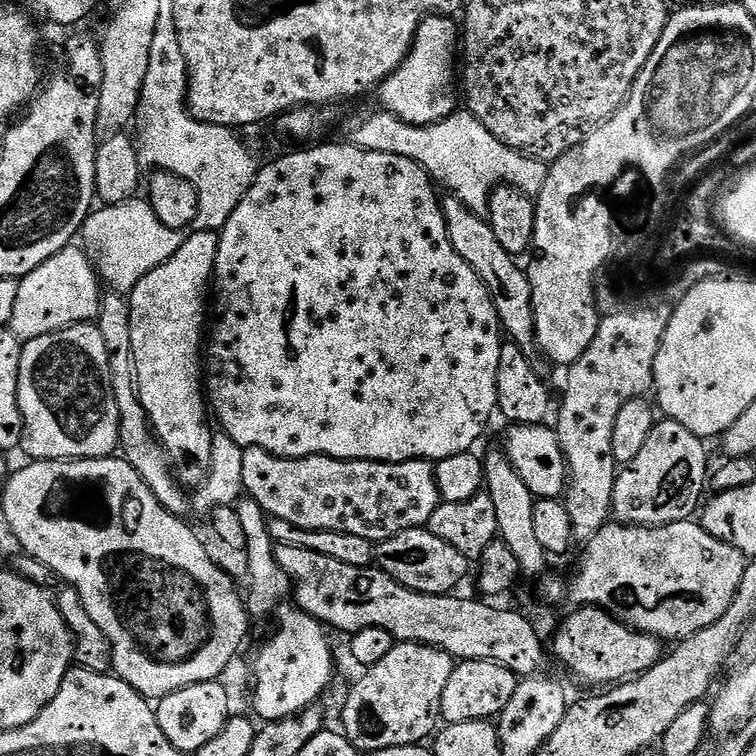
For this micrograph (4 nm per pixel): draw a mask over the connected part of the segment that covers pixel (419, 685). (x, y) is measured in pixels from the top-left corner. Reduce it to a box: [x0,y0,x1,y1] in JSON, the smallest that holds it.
[340,643,453,754]

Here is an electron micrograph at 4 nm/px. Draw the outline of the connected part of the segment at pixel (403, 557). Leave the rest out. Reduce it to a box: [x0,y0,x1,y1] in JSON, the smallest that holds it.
[374,527,470,596]

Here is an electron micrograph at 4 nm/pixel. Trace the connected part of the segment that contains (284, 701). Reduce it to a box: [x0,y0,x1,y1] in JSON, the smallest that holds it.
[252,606,332,722]

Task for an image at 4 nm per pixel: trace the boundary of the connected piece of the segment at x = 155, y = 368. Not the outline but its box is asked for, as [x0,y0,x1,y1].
[127,230,219,490]

